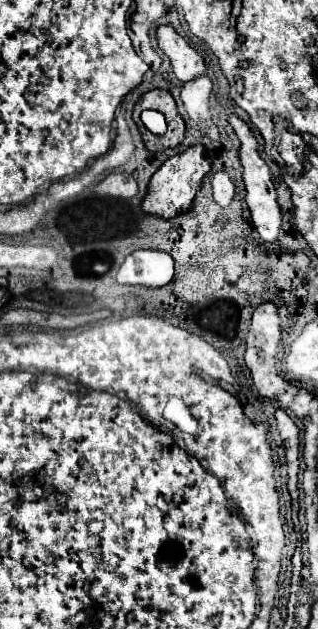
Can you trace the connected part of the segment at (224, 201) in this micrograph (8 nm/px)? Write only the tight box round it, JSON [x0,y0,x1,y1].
[212,172,234,206]

